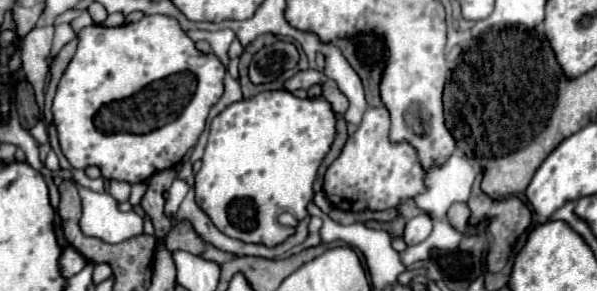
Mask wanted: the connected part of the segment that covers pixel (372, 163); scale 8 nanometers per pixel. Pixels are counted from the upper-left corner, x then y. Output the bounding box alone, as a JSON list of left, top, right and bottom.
[324,106,424,210]

